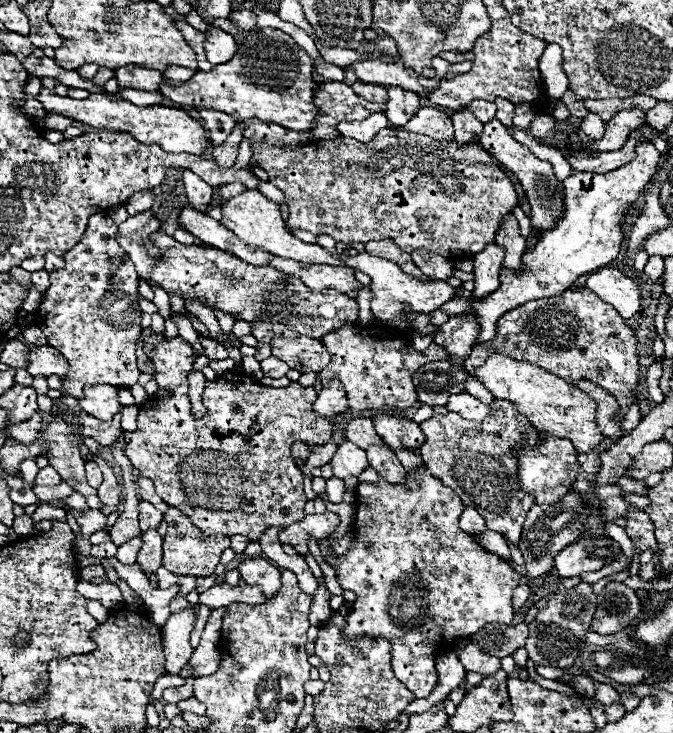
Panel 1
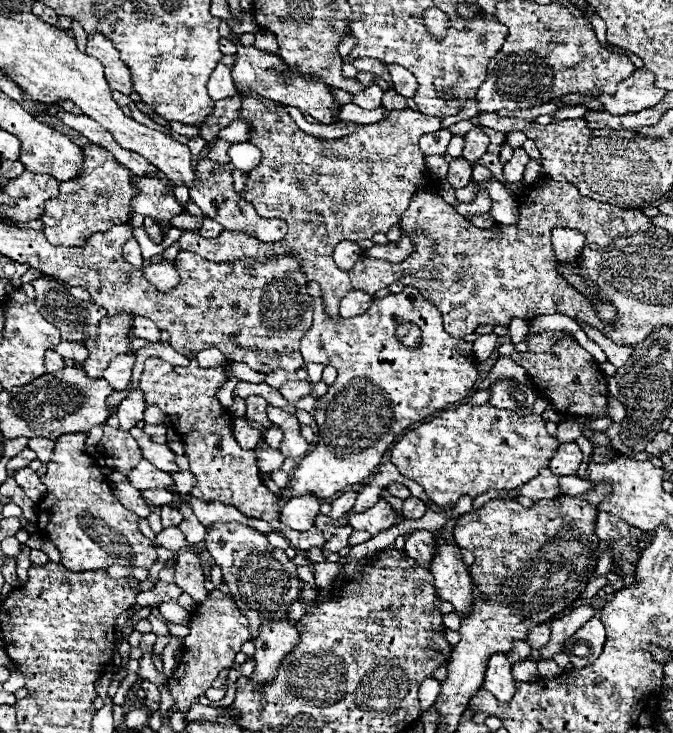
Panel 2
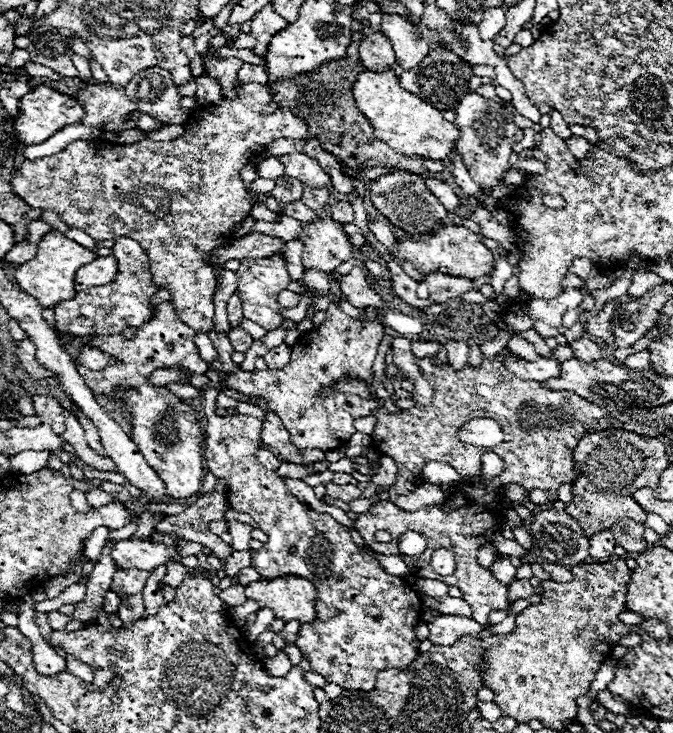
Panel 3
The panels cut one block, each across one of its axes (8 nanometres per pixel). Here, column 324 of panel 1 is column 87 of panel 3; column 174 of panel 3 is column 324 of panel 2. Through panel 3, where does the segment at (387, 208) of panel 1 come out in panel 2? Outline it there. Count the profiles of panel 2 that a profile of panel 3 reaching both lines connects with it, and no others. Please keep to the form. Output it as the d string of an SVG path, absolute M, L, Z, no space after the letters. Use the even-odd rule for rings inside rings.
M244 98L240 116L250 126L248 142L262 152L260 164L248 172L242 196L262 218L282 218L288 224L288 234L280 242L268 244L248 234L232 234L230 230L224 230L218 238L202 238L200 234L186 232L176 244L180 250L190 250L210 262L230 262L238 258L266 262L278 254L298 256L302 274L322 288L320 298L326 314L338 316L338 304L352 286L348 272L338 270L333 260L334 246L342 240L364 240L376 232L388 232L418 190L438 190L438 182L426 172L418 138L438 130L442 118L424 116L406 108L390 112L390 116L378 124L358 126L348 136L318 140L304 134L282 106L268 108L258 100Z

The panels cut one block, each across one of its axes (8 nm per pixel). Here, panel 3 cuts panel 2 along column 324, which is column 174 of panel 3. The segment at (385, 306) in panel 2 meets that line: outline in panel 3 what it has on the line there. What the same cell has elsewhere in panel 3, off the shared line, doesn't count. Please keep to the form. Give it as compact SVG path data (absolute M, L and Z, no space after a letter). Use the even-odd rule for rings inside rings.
M162 302L154 308L154 316L150 318L150 322L138 326L132 340L126 340L122 334L78 336L64 346L74 362L84 346L98 346L100 350L106 350L106 354L114 354L114 358L118 358L116 364L106 366L98 372L92 372L82 364L76 364L76 370L84 376L94 394L114 400L116 406L120 406L122 414L132 420L130 434L134 444L142 450L146 462L162 478L166 492L176 500L188 500L202 490L206 474L202 450L204 432L198 420L198 410L164 386L154 386L150 382L150 374L164 366L184 366L196 374L204 374L208 370L208 364L200 358L194 336L196 332L176 316L172 302Z

